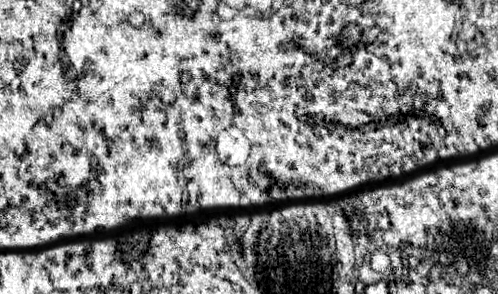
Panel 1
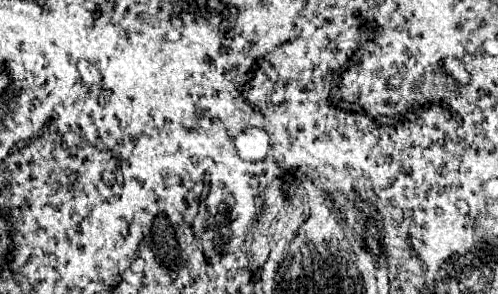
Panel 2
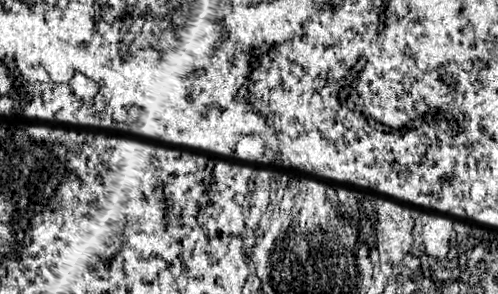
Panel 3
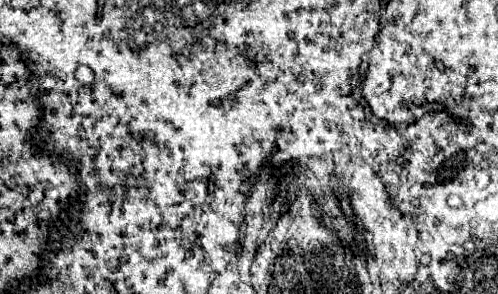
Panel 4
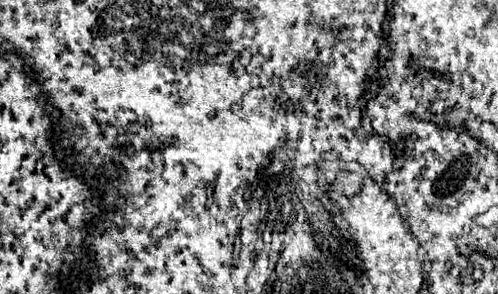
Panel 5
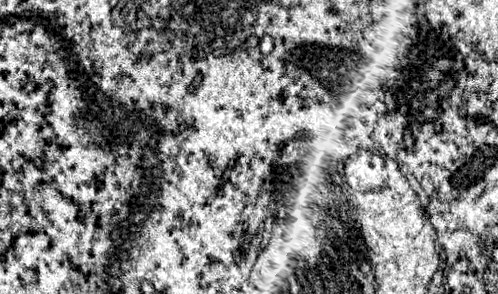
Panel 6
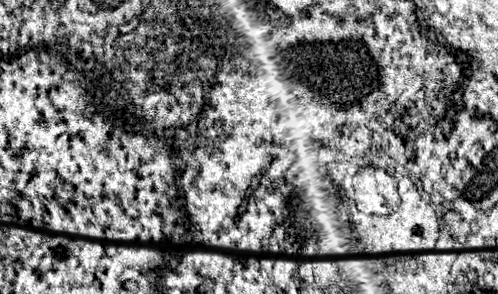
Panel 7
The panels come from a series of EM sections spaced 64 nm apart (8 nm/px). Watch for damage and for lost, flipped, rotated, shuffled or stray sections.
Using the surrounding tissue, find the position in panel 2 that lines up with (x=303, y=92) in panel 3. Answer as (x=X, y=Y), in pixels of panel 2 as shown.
(x=302, y=91)

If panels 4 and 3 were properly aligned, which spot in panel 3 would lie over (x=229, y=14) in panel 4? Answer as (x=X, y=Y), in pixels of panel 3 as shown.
(x=233, y=10)

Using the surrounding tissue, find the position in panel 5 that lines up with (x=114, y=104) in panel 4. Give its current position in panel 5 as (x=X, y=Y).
(x=112, y=119)

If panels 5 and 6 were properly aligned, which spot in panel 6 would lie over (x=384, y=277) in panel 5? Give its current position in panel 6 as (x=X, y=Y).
(x=397, y=265)

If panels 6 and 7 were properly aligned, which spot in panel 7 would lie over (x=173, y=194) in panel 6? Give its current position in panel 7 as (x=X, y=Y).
(x=192, y=228)

